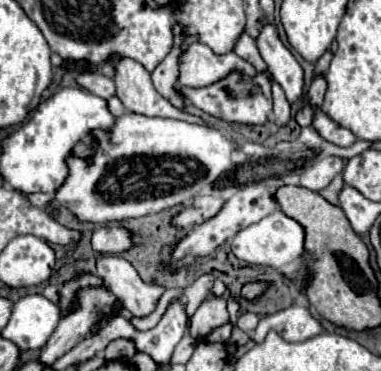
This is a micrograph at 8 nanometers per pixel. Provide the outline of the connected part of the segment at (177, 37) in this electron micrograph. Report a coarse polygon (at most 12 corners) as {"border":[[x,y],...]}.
{"border":[[175,24],[172,52],[152,72],[154,88],[178,110],[184,96],[178,86],[178,56],[185,40]]}

